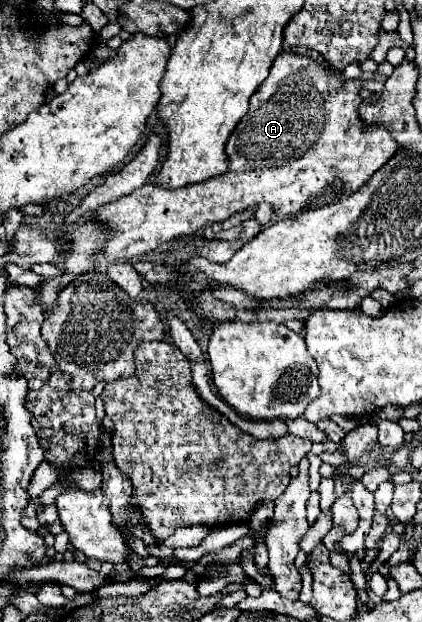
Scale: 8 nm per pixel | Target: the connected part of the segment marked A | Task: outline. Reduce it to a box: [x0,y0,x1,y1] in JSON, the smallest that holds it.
[94,52,402,262]

